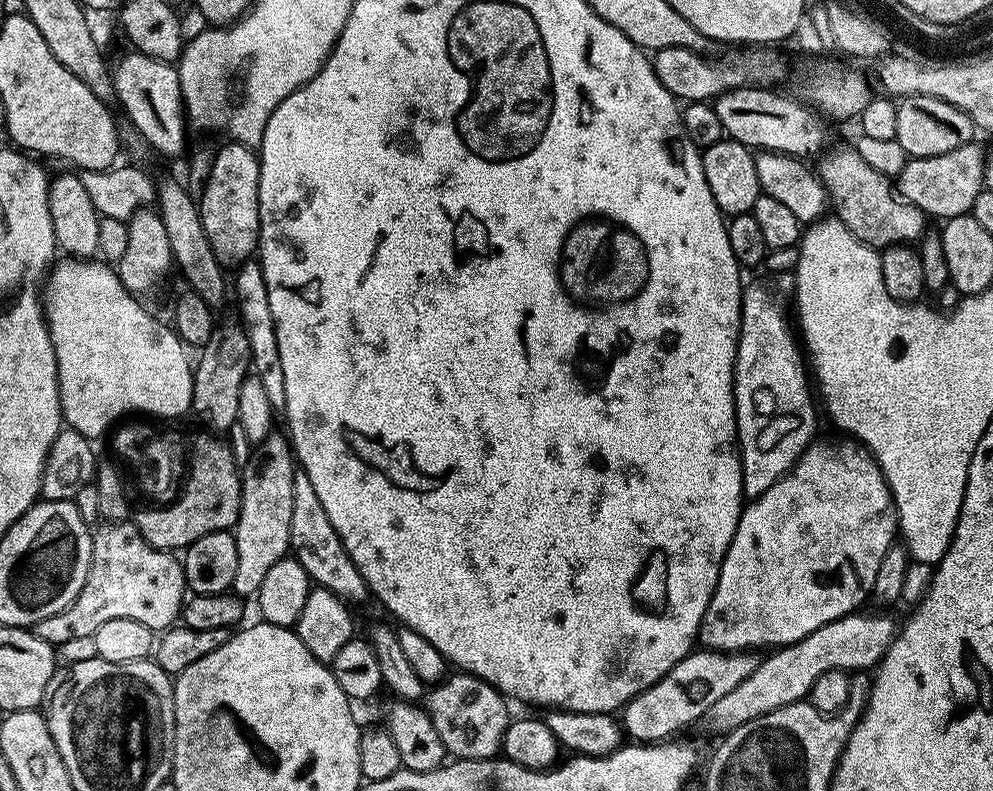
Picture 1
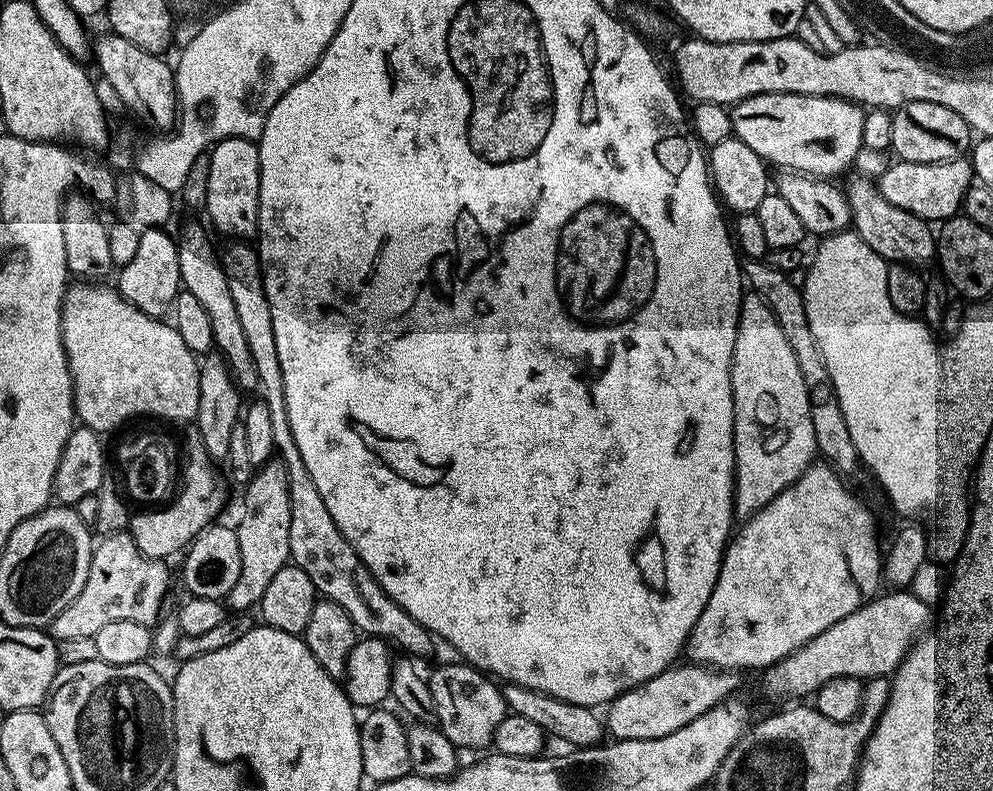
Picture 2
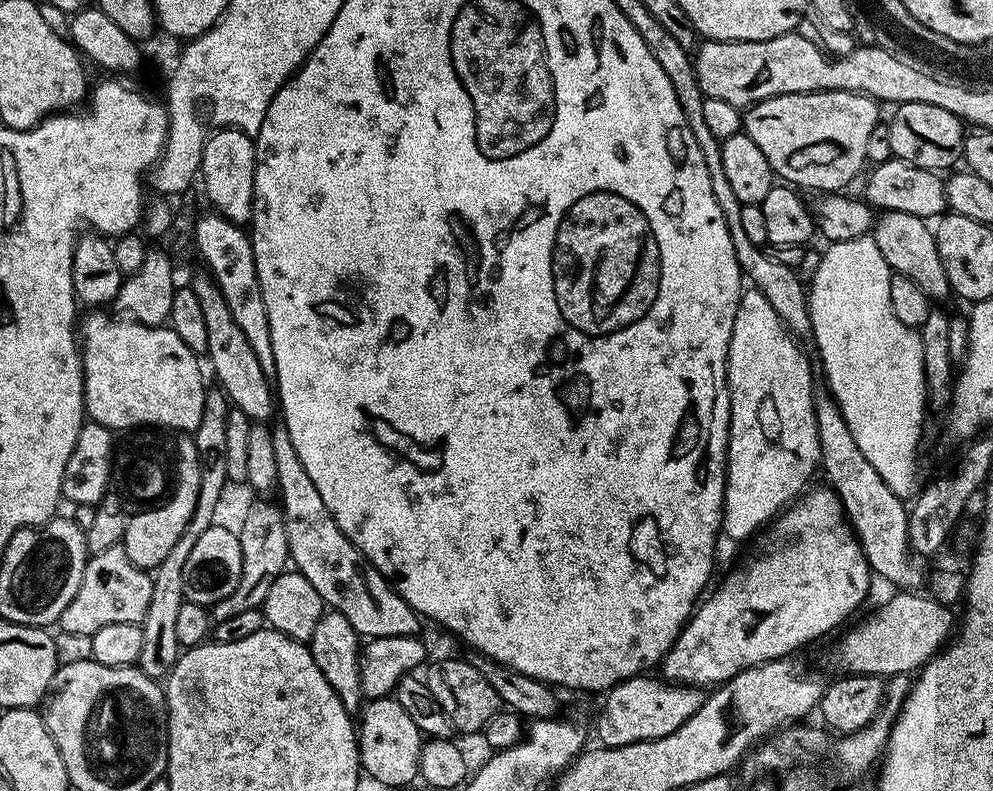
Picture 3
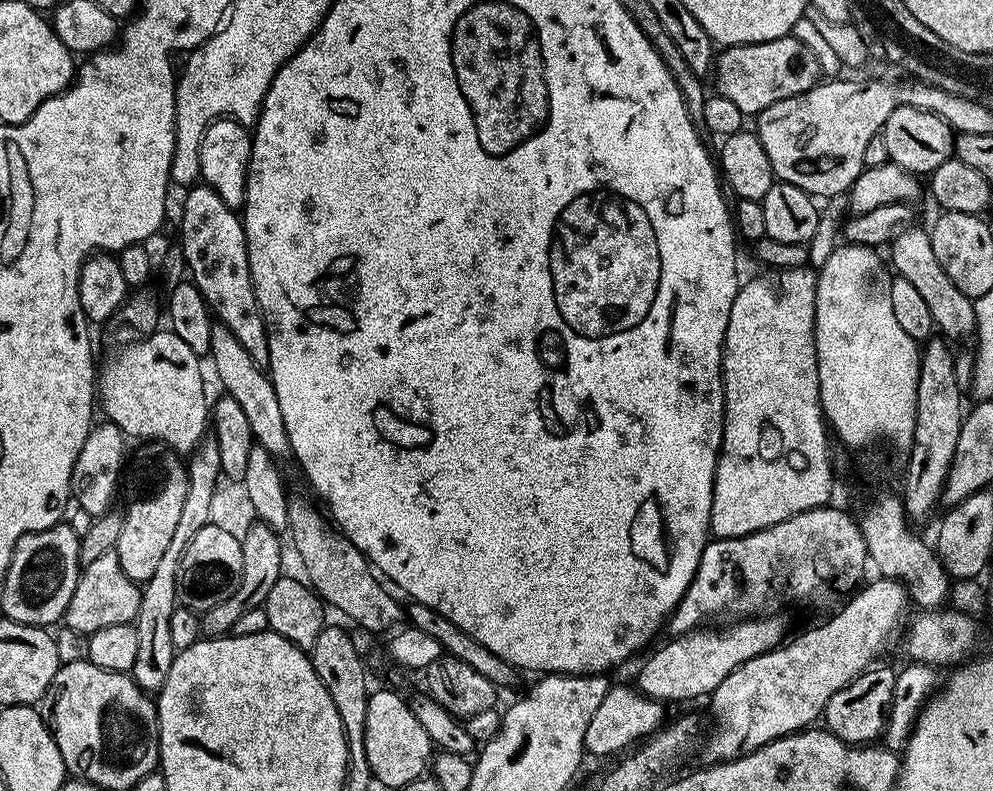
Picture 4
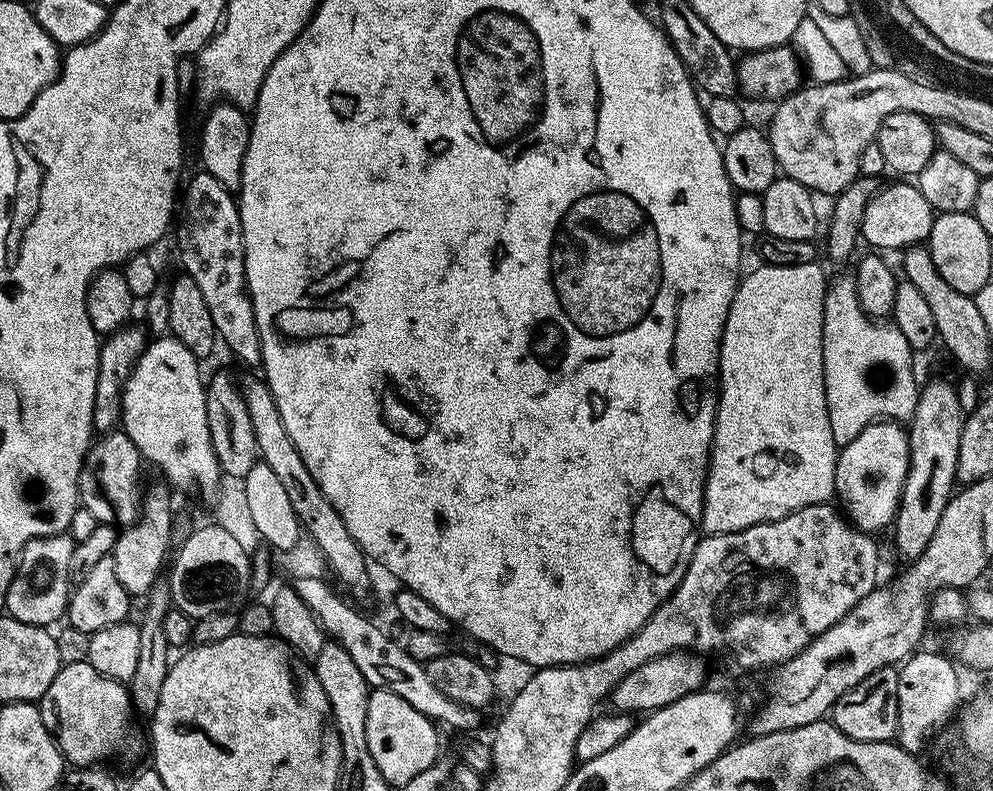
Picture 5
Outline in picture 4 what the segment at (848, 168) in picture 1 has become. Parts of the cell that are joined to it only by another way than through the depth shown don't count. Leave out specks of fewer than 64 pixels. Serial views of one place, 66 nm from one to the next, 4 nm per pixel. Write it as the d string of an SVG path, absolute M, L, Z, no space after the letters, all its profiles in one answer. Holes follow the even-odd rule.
M909 226L904 231L899 232L890 241L892 248L892 268L891 271L897 276L906 278L906 282L911 282L918 289L918 295L926 302L930 309L930 318L934 318L936 323L935 331L941 337L949 341L964 340L973 335L976 330L976 306L973 297L962 294L954 282L950 282L946 270L942 270L941 264L934 258L934 246L931 235L924 232L917 226Z

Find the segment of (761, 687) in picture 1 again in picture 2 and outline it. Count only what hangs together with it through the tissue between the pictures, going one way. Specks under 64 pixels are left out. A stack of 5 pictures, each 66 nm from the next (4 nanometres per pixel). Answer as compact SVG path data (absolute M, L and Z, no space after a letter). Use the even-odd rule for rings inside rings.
M888 590L863 604L854 614L834 622L830 630L822 630L818 638L810 638L796 652L769 668L763 669L760 684L772 700L796 702L799 696L811 697L830 678L854 678L861 682L876 676L891 677L904 661L904 656L929 627L930 605L918 602L910 590Z

